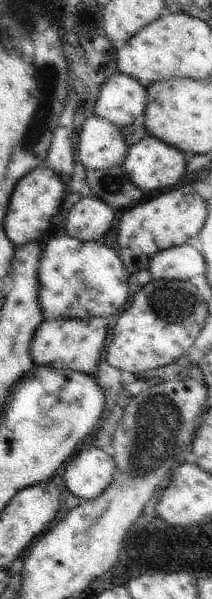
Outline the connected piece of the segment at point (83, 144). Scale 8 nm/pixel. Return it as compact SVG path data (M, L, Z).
M89 116L80 126L78 159L86 169L107 169L121 165L129 146L121 128L108 119Z

